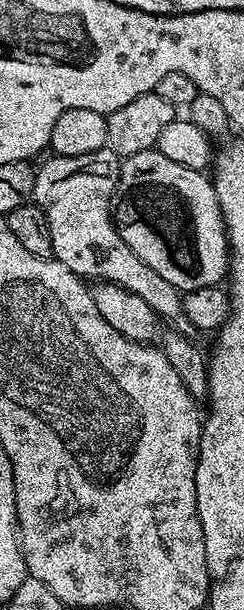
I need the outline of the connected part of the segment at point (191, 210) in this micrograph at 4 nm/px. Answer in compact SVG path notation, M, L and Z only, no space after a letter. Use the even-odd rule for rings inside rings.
M155 149L127 156L120 164L120 180L114 196L114 222L122 241L126 241L126 245L130 245L130 249L134 249L134 253L138 253L138 257L146 261L146 265L150 265L154 273L158 273L158 277L170 281L170 285L174 285L177 291L187 293L194 289L215 287L225 282L228 274L228 235L224 232L224 218L222 209L218 205L218 197L212 188L211 178L205 172L186 169L186 165L178 165L178 161L170 161L170 157L162 157L162 153Z

